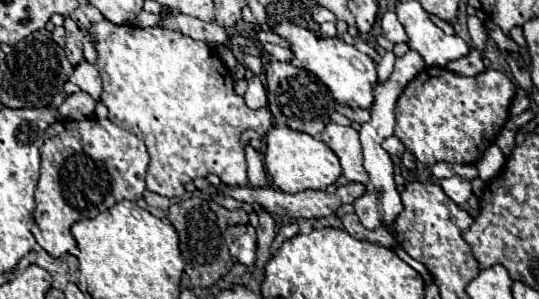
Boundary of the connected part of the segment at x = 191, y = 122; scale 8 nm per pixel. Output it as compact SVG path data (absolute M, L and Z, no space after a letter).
M102 21L98 25L92 25L88 29L92 35L96 35L96 49L98 49L98 59L94 63L94 67L98 69L100 77L102 77L102 83L104 83L104 91L102 91L102 97L100 101L108 107L108 119L134 133L136 137L140 137L146 147L148 147L148 153L150 153L150 167L148 167L148 175L146 175L146 189L148 191L154 191L158 195L164 195L164 197L182 197L186 193L184 185L186 183L192 183L196 177L204 177L208 173L214 173L222 179L224 185L230 185L230 187L236 187L236 185L248 185L248 179L246 179L246 157L244 157L244 147L240 145L240 135L242 131L246 129L254 129L256 133L268 133L272 129L272 113L270 109L248 109L244 99L238 97L234 93L234 79L228 71L228 67L224 65L224 61L212 51L208 49L206 43L202 41L194 41L192 37L186 37L182 33L168 33L168 29L160 29L160 27L134 27L134 25L114 25L110 21Z

